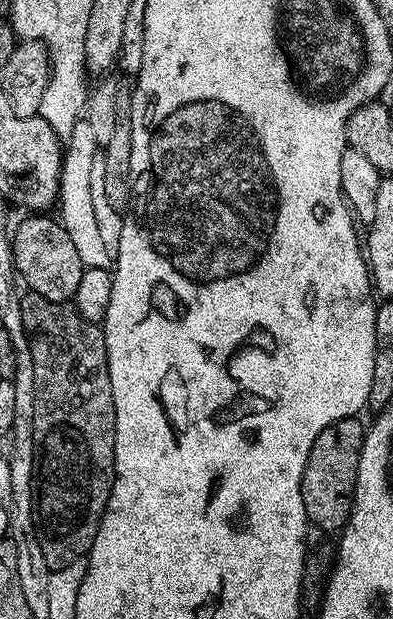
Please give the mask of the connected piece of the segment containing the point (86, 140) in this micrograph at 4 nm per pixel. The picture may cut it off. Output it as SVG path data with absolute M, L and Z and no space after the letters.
M86 119L74 123L74 131L66 138L62 149L62 166L60 175L60 195L58 198L58 220L64 226L66 235L70 235L78 255L85 267L100 266L111 270L114 258L105 250L101 233L98 232L97 218L93 208L93 196L90 192L90 171L98 162L95 155L101 152L102 146L94 139L94 131Z

